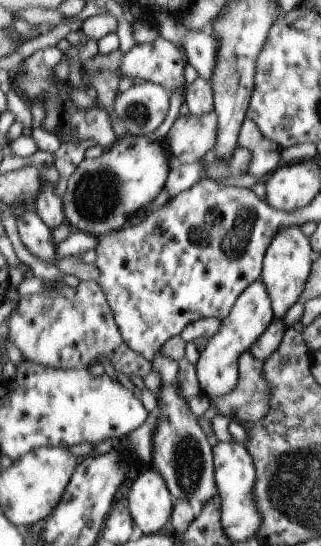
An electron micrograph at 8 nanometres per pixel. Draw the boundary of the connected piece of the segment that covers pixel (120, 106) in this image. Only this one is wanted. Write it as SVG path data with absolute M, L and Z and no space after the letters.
M138 83L116 96L113 109L130 135L150 135L166 117L169 96L160 85Z

